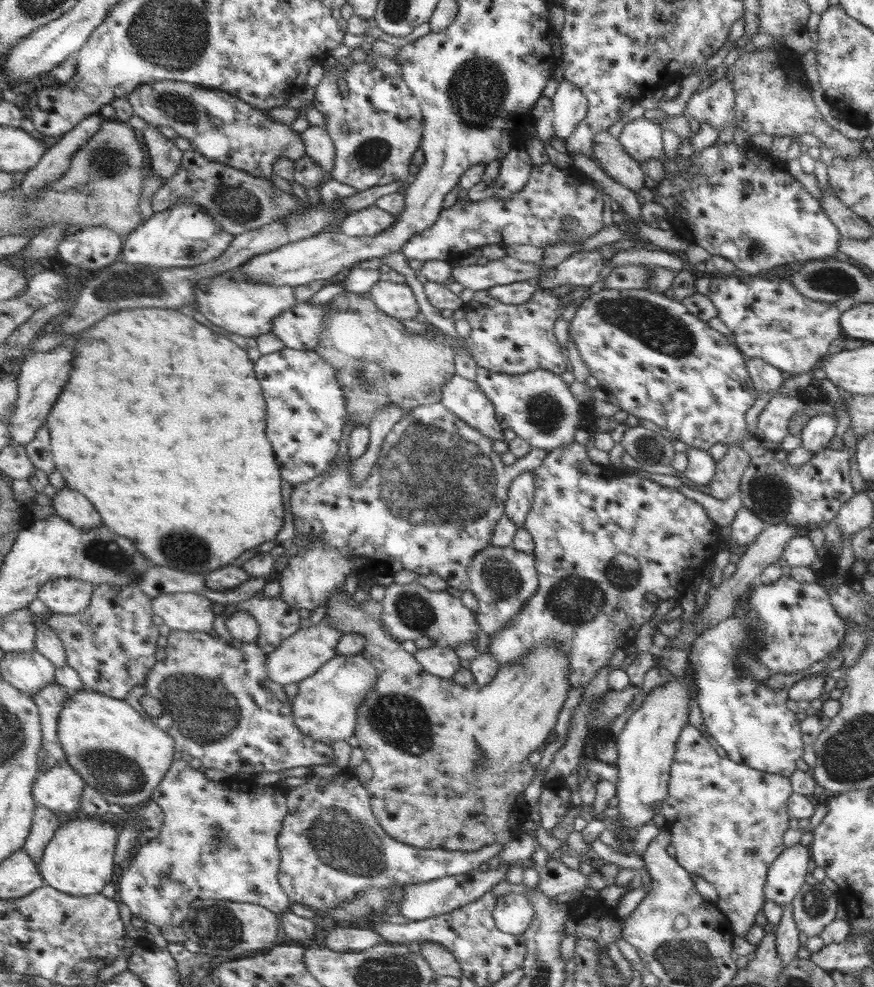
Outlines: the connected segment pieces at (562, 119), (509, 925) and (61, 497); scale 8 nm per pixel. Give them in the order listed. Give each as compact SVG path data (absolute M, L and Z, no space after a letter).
M565 78L561 84L557 84L551 110L555 114L553 126L557 134L569 138L575 132L575 126L587 114L587 98L581 94L581 90L571 80Z
M517 892L497 896L495 922L497 922L499 930L503 930L507 934L523 936L533 920L535 920L535 908L529 902L529 896L517 894Z
M63 486L55 498L53 498L53 508L57 516L65 518L67 522L75 524L77 528L83 530L93 530L101 526L101 516L93 508L93 504L77 490L71 490L69 486Z

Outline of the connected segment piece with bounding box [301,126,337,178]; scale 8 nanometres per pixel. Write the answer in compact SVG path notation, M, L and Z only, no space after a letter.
M309 126L301 136L307 146L307 156L317 160L319 166L325 168L325 172L329 172L329 178L331 178L337 148L335 148L335 142L333 142L329 130L325 126Z

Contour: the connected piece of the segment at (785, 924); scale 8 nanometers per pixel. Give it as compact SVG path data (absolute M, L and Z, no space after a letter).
M787 904L783 906L783 916L781 916L781 922L777 926L773 926L773 932L775 936L775 948L777 948L777 954L781 956L781 960L785 962L785 966L795 960L795 952L799 950L799 940L797 940L797 924L793 920L793 906Z

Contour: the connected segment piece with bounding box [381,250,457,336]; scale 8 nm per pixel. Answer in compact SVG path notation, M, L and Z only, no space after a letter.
M391 250L389 254L385 254L381 260L385 260L385 264L391 268L391 270L397 270L401 274L407 276L407 286L411 286L415 290L415 296L419 300L419 306L421 306L421 316L425 318L425 322L433 324L437 330L443 330L445 334L455 334L457 336L457 330L455 330L455 320L447 320L427 298L425 294L425 284L421 284L417 280L417 270L411 268L409 264L409 258L403 254L403 252L397 252L397 250Z

